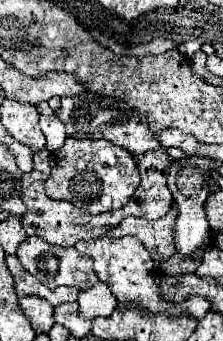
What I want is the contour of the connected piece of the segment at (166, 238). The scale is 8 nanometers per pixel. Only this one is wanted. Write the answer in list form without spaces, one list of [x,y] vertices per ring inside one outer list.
[[[172,206],[170,212],[160,220],[144,220],[144,218],[126,218],[120,222],[120,226],[110,228],[108,236],[122,238],[122,236],[136,236],[144,248],[150,252],[152,260],[156,264],[166,262],[174,252],[174,224],[176,224],[178,208]]]

